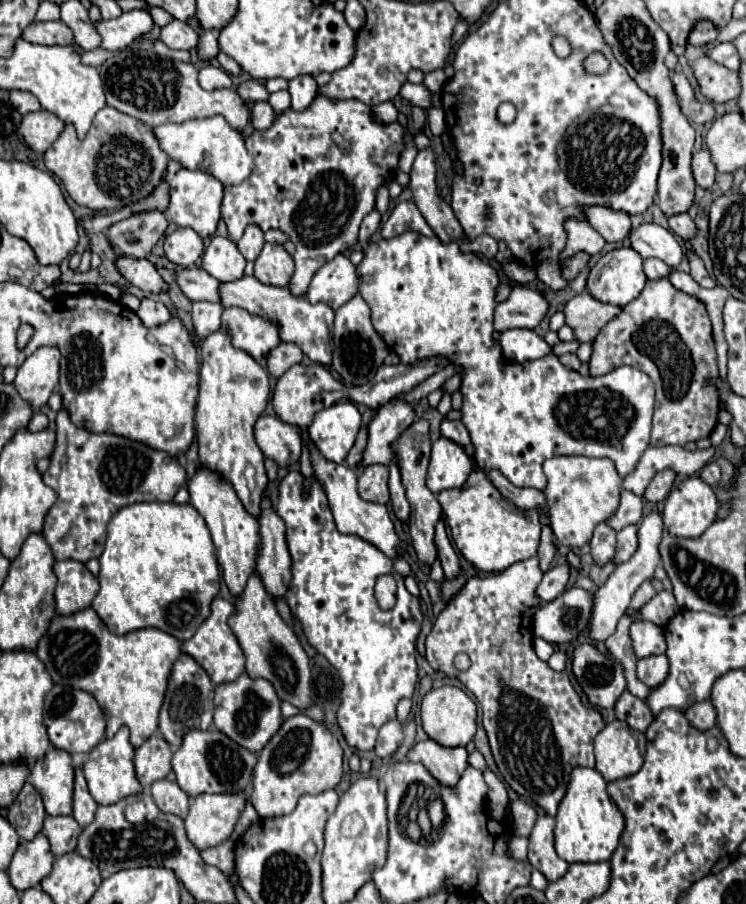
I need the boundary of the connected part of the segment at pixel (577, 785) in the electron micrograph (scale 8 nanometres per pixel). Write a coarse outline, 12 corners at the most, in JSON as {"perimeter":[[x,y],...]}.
{"perimeter":[[574,768],[556,814],[566,862],[608,862],[624,816],[598,770]]}

